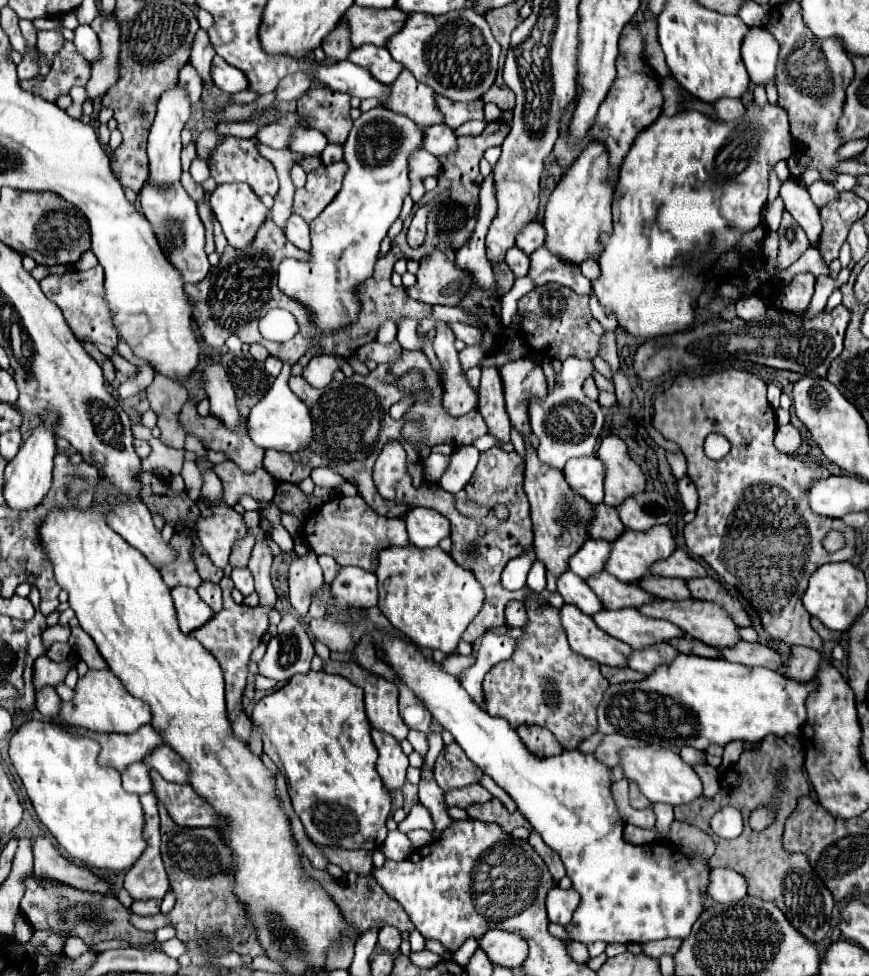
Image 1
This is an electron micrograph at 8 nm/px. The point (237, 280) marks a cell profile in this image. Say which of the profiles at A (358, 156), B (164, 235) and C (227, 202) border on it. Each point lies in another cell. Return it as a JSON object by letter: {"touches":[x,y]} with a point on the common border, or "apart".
{"A":{"touches":[285,293]},"B":{"touches":[199,281]},"C":{"touches":[251,239]}}

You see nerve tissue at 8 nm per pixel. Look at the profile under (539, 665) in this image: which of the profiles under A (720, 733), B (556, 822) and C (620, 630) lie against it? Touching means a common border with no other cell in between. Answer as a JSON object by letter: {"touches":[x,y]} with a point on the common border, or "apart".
{"A":{"touches":[598,706]},"B":{"touches":[502,717]},"C":"apart"}

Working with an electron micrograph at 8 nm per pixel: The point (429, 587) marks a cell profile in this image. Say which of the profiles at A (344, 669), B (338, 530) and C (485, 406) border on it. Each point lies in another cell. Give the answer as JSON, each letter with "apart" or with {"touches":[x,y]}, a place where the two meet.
{"A":"apart","B":{"touches":[385,549]},"C":"apart"}

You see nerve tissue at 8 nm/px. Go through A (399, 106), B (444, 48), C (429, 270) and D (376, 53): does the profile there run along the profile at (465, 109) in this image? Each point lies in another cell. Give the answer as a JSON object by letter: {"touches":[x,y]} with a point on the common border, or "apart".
{"A":{"touches":[439,108]},"B":{"touches":[457,100]},"C":"apart","D":"apart"}

